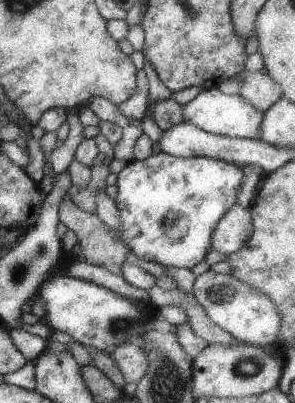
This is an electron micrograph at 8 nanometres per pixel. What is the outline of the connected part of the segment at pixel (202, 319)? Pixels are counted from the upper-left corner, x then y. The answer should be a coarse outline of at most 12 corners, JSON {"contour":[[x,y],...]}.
{"contour":[[152,286],[156,310],[178,306],[187,313],[194,333],[209,344],[236,341],[216,325],[194,294]]}

